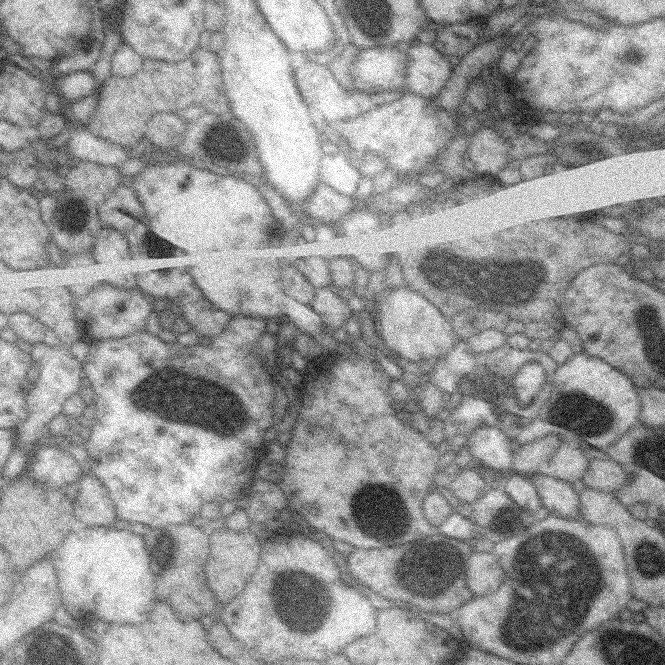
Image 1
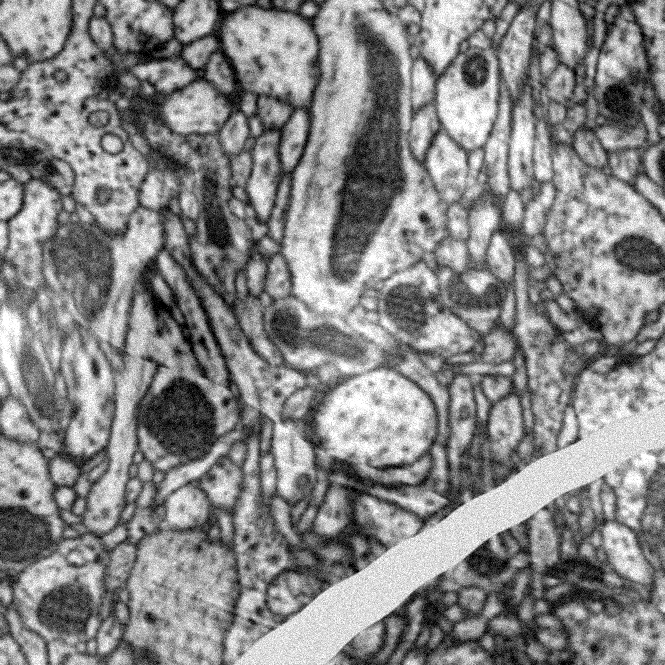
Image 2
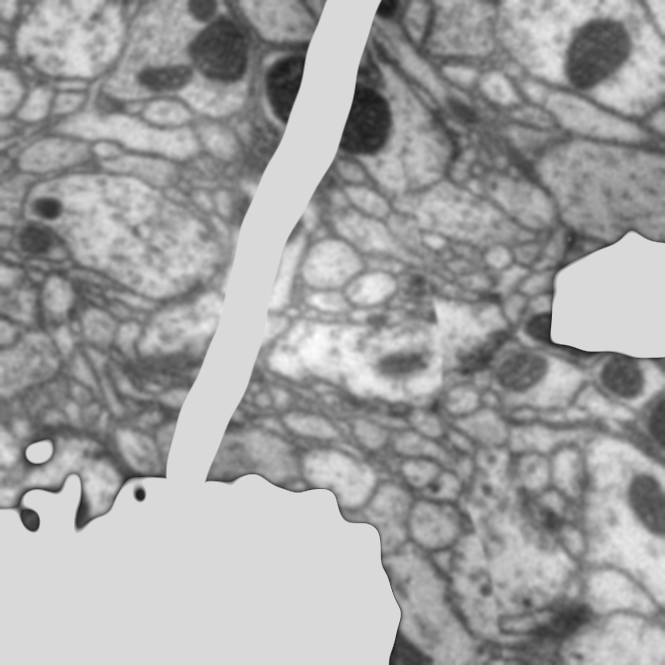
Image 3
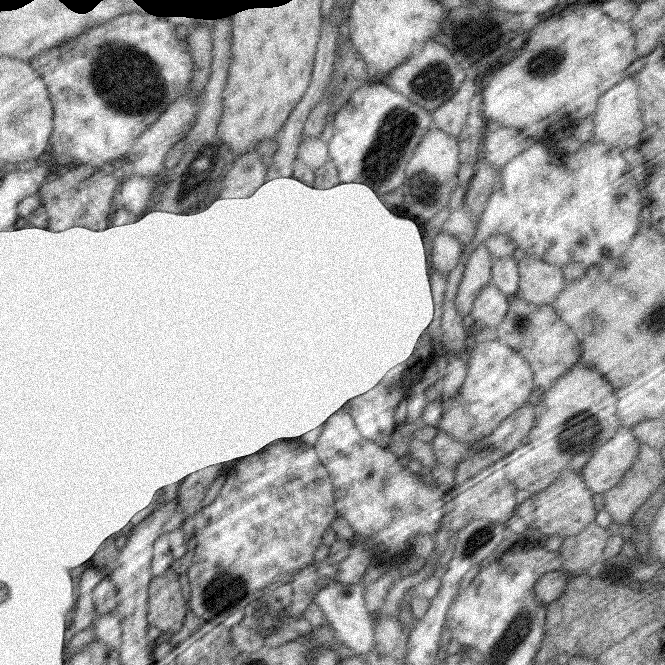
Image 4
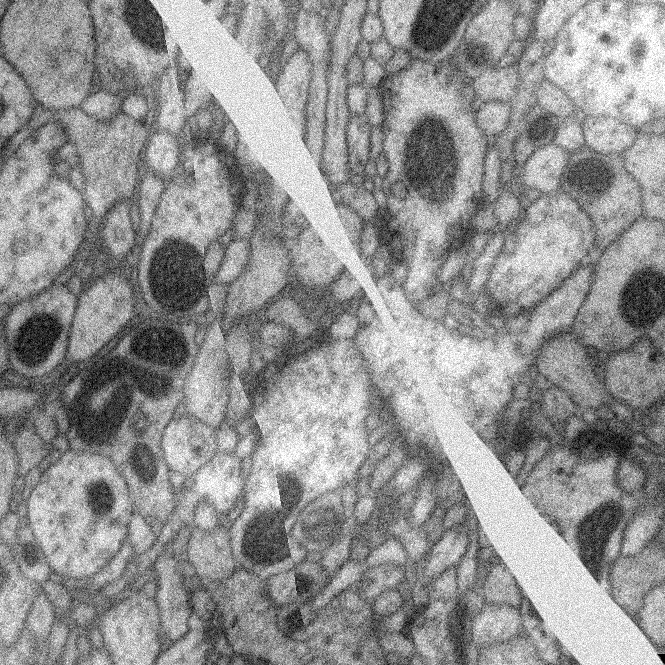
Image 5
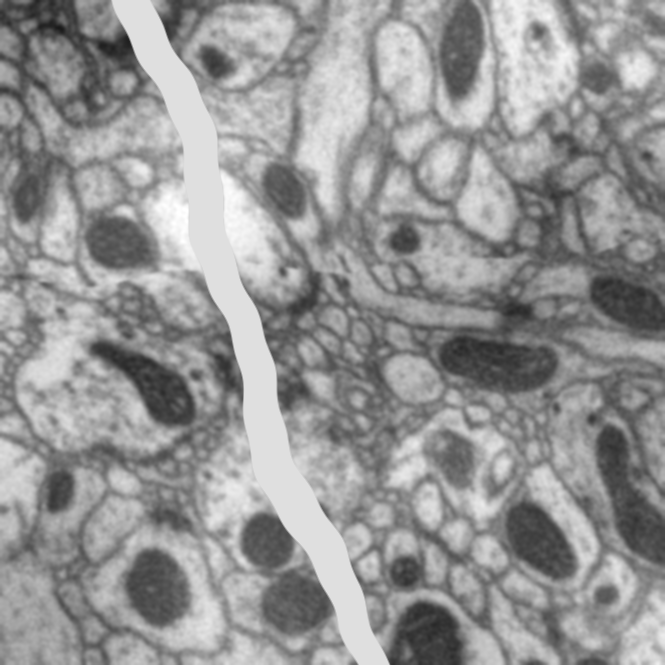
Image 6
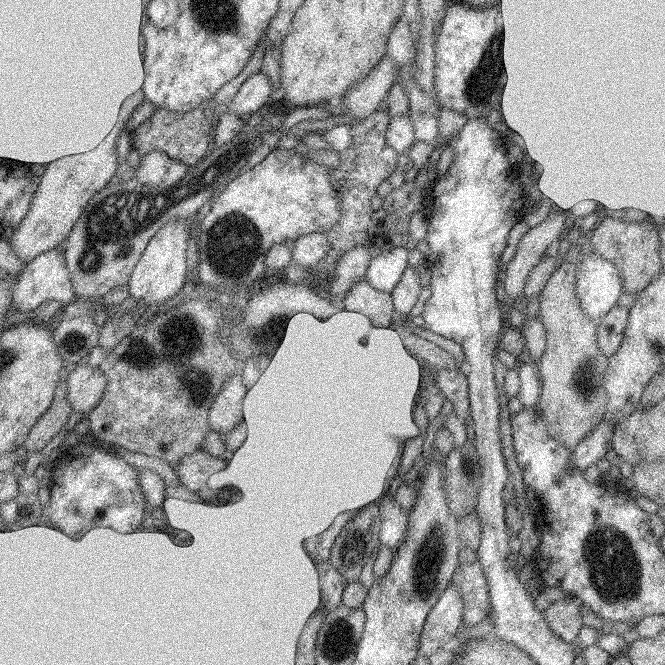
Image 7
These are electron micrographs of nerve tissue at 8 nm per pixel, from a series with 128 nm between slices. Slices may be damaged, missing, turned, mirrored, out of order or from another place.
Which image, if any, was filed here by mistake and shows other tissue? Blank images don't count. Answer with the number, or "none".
2

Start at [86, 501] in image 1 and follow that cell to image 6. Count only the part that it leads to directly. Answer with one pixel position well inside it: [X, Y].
[12, 425]

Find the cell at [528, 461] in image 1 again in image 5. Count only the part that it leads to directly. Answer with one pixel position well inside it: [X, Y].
[500, 85]

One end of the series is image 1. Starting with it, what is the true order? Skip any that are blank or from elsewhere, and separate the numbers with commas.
1, 6, 5, 4, 3, 7

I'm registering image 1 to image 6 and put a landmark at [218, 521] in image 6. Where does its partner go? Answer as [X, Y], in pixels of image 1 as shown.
[328, 520]

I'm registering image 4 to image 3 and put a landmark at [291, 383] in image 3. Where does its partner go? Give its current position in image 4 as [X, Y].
[407, 426]

